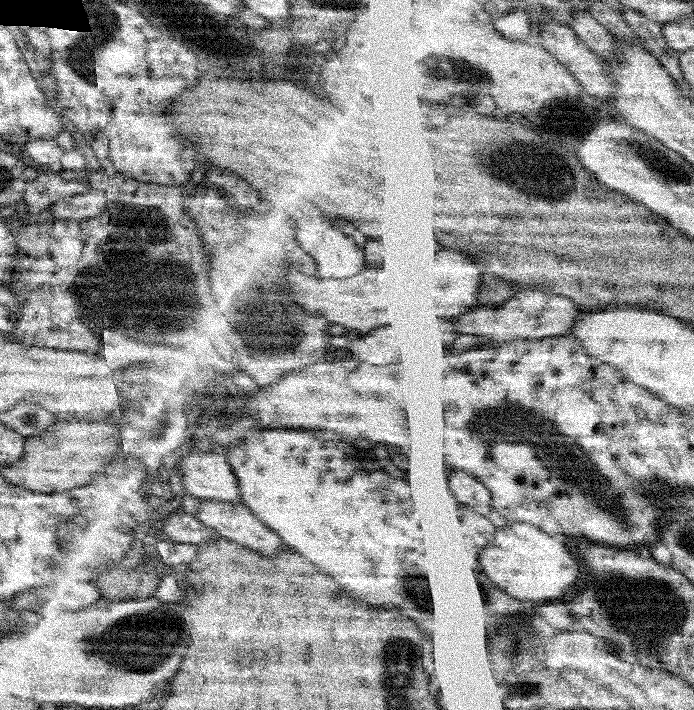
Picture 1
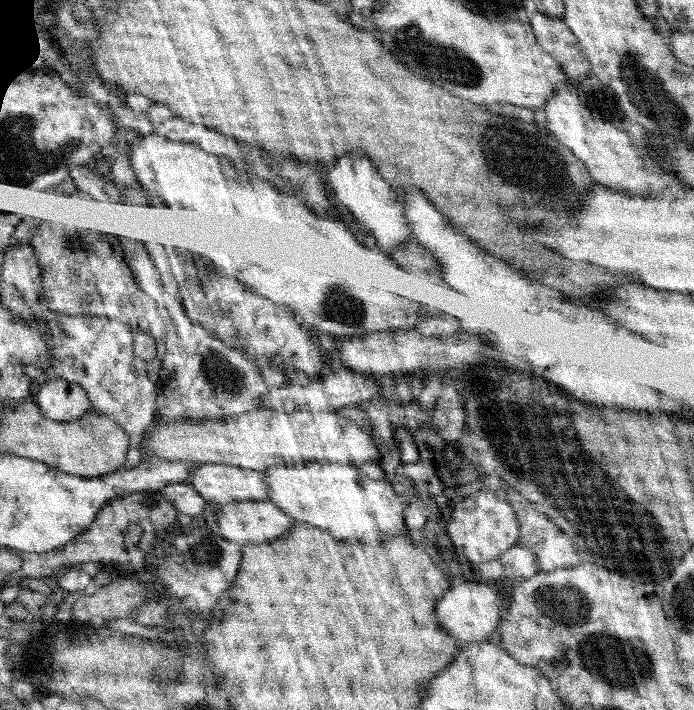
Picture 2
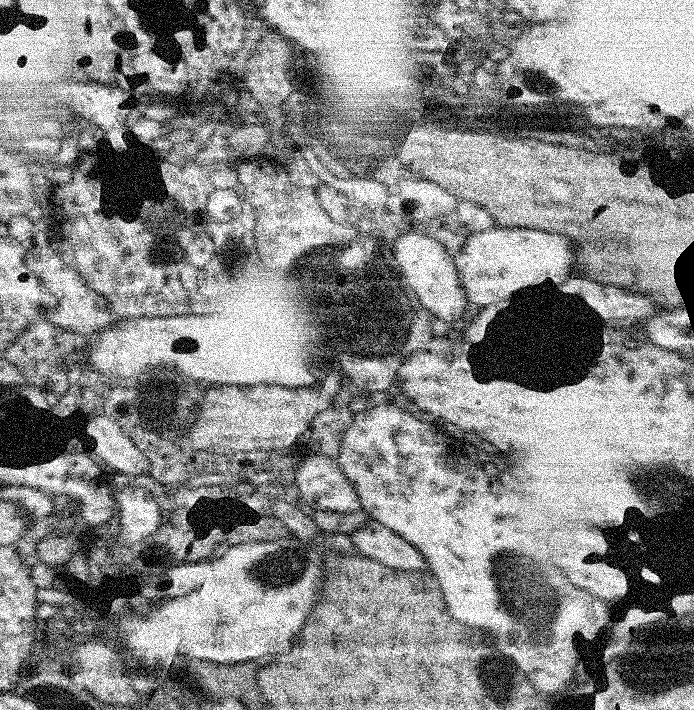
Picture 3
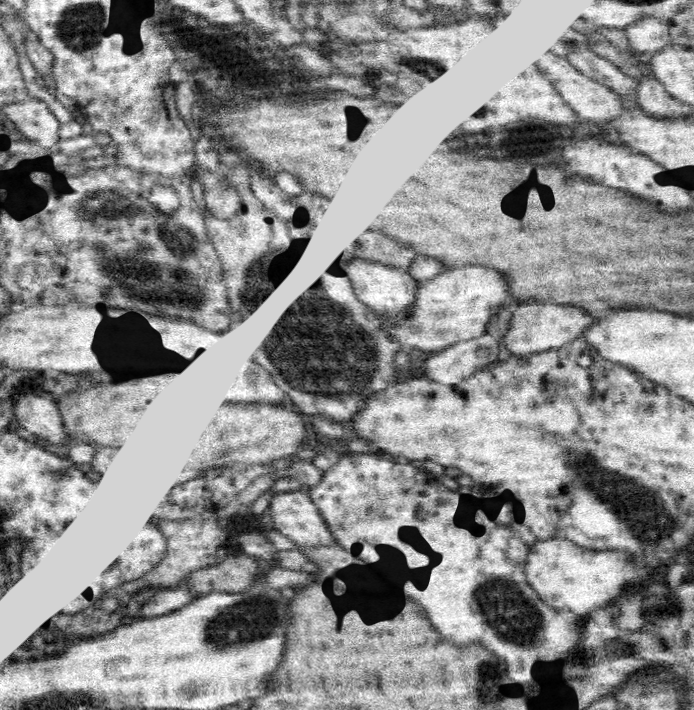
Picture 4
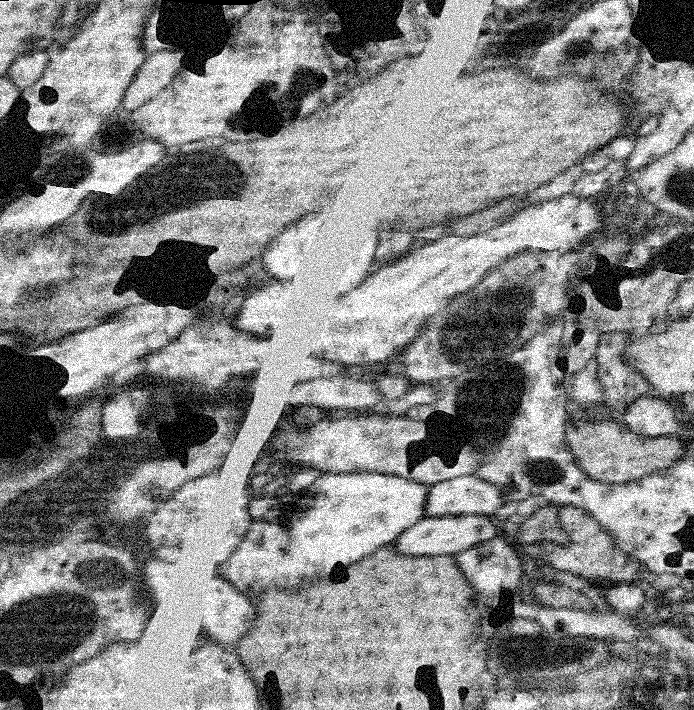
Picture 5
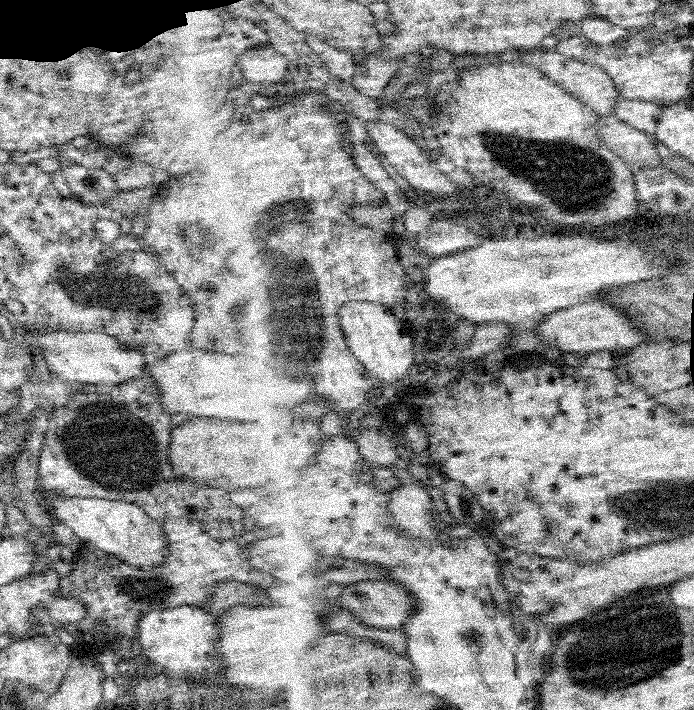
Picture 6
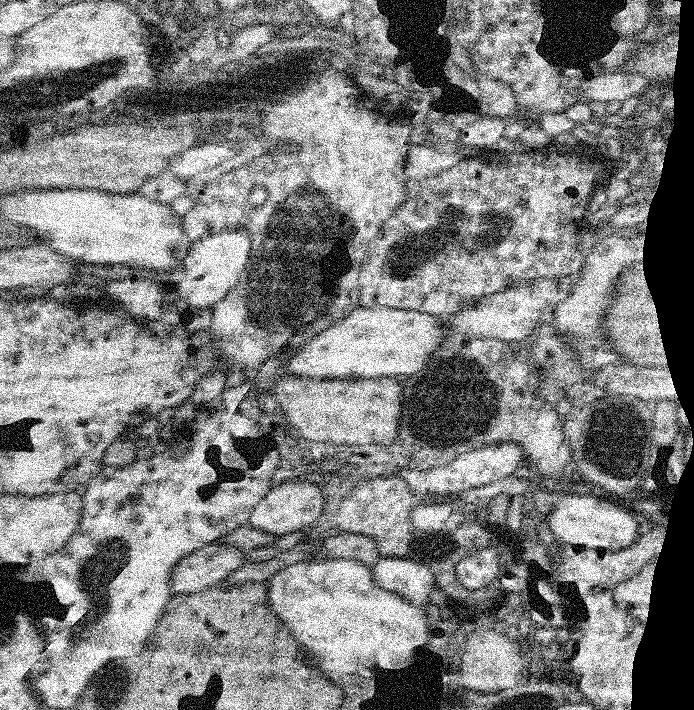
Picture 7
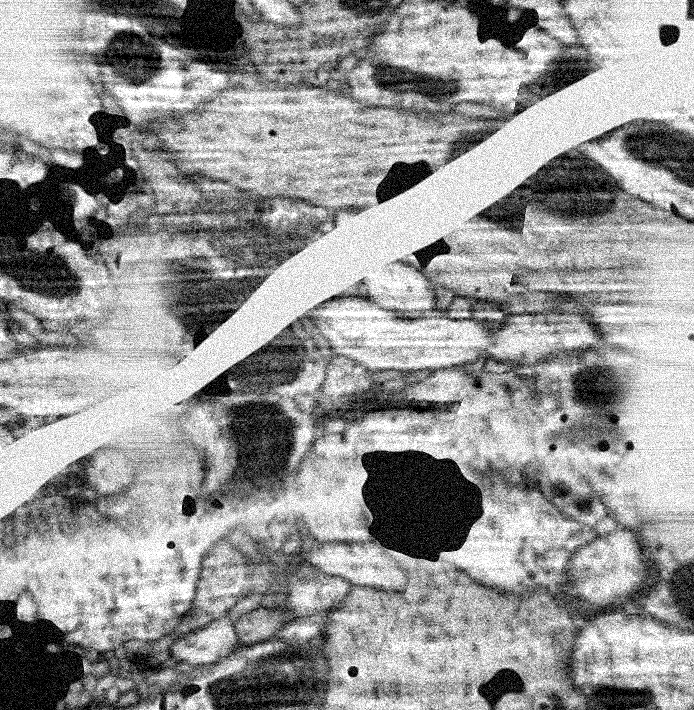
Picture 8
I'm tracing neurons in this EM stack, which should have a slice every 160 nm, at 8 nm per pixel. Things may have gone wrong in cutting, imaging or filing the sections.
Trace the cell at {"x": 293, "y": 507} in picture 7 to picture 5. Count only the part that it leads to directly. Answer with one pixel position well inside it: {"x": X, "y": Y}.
{"x": 462, "y": 496}

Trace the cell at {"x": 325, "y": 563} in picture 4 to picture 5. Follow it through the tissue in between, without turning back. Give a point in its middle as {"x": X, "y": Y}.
{"x": 442, "y": 535}

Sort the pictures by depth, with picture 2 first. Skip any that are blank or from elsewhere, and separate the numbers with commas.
2, 5, 8, 1, 4, 3, 7, 6

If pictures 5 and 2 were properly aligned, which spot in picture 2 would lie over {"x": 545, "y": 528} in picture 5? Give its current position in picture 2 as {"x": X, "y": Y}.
{"x": 170, "y": 515}

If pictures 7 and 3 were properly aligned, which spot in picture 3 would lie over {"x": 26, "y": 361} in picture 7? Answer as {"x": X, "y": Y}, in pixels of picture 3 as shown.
{"x": 626, "y": 392}

